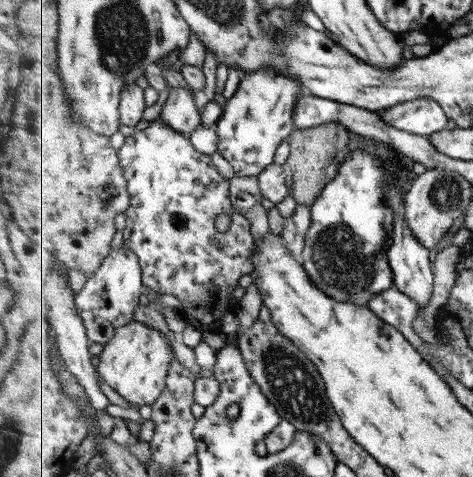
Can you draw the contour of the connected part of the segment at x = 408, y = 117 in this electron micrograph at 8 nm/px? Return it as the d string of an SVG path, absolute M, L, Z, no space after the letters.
M431 97L401 102L378 113L388 125L426 137L445 130L449 122L444 108Z

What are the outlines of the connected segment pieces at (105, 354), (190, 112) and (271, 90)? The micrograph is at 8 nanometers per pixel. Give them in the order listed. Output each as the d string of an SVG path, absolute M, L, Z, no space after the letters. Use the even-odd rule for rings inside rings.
M134 321L119 328L99 355L98 373L102 380L135 408L152 406L166 389L175 351L165 333Z
M183 87L172 88L161 111L163 122L187 136L201 124L201 114L193 98L195 93Z
M264 66L261 70L245 70L241 73L238 89L225 104L215 124L219 137L218 150L231 164L236 175L259 177L273 164L275 150L281 146L283 140L289 140L296 128L294 123L296 100L305 93L307 91L297 81L281 75L278 70L268 66Z

